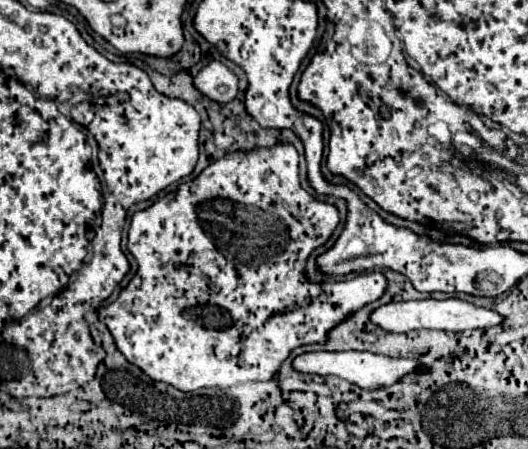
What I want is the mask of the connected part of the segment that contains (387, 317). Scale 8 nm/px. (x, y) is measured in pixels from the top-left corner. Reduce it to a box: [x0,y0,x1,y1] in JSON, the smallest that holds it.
[370,297,502,333]

